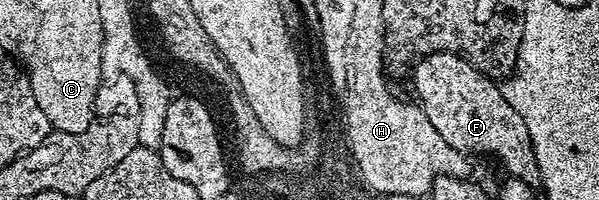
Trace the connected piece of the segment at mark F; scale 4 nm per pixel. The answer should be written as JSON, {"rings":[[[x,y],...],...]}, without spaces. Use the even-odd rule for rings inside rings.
{"rings":[[[432,52],[415,68],[412,76],[416,83],[415,99],[428,116],[430,126],[450,146],[465,154],[481,152],[484,156],[493,156],[508,171],[509,177],[529,182],[537,179],[536,146],[526,118],[505,98],[503,87],[493,77],[485,76],[470,62],[449,52]]]}

